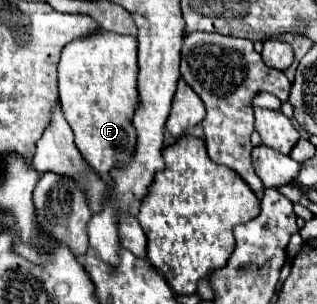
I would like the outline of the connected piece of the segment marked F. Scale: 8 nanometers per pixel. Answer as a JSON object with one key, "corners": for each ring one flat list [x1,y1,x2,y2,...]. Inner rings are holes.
{"corners":[[95,30,85,38,73,40,61,52,59,62,59,102,65,112,65,120,75,132,75,144,85,158,85,162,109,184,109,170,133,154,135,128,131,124,133,110,137,106,137,40,133,36,123,36,109,30]]}

